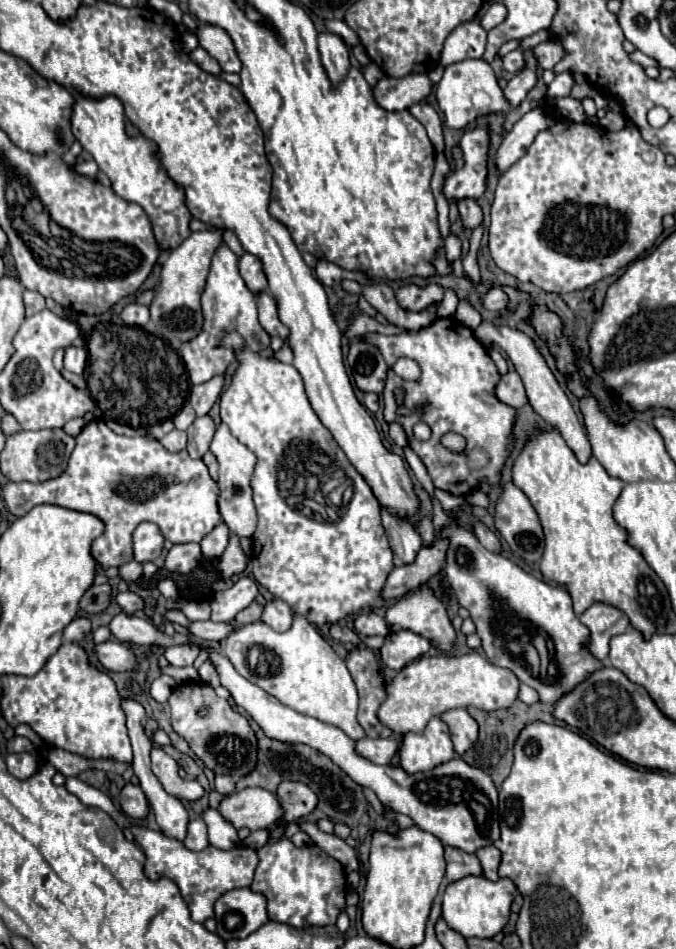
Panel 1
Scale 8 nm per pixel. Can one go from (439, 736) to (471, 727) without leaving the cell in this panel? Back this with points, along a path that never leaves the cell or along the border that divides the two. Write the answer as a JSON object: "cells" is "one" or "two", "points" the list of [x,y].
{"cells":"two","points":[[439,717],[447,724],[447,727],[449,728],[450,738],[452,739],[452,744],[454,745],[456,756]]}

